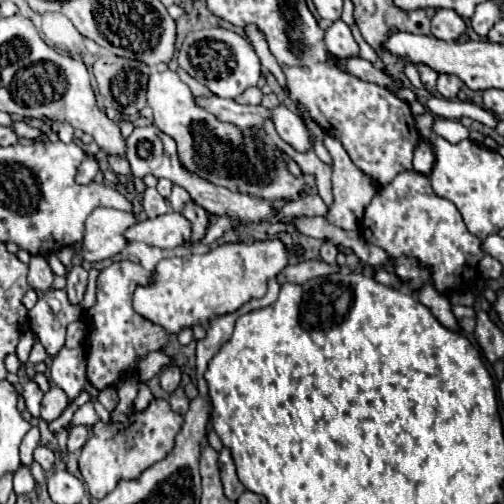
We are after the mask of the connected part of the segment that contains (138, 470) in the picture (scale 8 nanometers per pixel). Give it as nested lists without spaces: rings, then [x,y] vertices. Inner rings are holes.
[[[152,400],[144,412],[134,412],[124,422],[96,422],[78,460],[90,496],[102,500],[120,480],[136,480],[146,468],[160,462],[174,448],[180,426],[182,416],[174,414],[166,400]]]

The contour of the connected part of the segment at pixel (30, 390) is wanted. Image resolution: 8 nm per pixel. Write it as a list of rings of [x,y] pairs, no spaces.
[[[28,380],[24,384],[24,390],[22,390],[22,396],[26,400],[26,410],[34,416],[34,418],[40,418],[40,402],[42,402],[42,390],[38,388],[38,384],[34,380]]]

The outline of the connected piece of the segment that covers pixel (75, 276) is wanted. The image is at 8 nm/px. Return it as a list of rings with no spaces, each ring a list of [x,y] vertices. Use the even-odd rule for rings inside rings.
[[[74,266],[68,274],[66,274],[66,292],[68,292],[68,300],[70,304],[80,304],[86,292],[86,278],[88,272],[82,266]]]

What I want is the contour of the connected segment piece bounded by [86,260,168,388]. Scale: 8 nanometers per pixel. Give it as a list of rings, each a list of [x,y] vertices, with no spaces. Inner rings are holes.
[[[122,260],[104,268],[98,276],[96,306],[90,308],[92,326],[88,332],[88,380],[96,388],[112,386],[122,372],[132,372],[136,358],[148,354],[150,350],[160,350],[168,342],[168,334],[138,316],[132,308],[132,294],[138,284],[148,284],[152,272],[144,270],[140,264]]]

